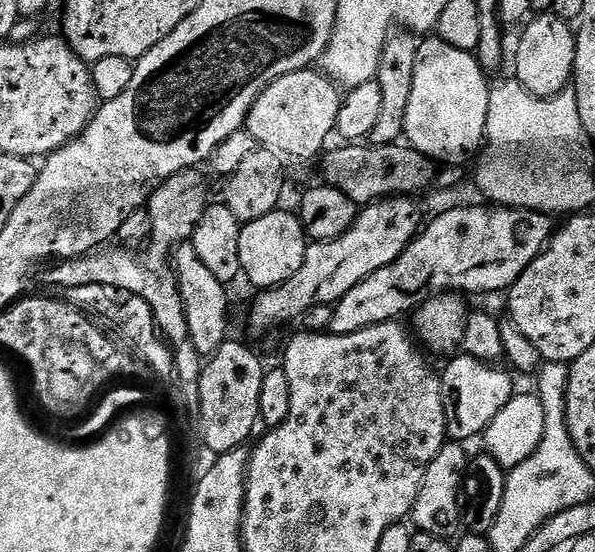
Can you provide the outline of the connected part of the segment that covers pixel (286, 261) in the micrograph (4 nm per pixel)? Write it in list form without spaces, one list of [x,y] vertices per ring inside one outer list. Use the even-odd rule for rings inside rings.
[[[273,211],[262,215],[262,219],[247,222],[241,228],[238,239],[238,255],[240,256],[240,271],[257,290],[273,289],[290,279],[302,267],[306,259],[306,251],[310,238],[305,233],[297,214]]]

